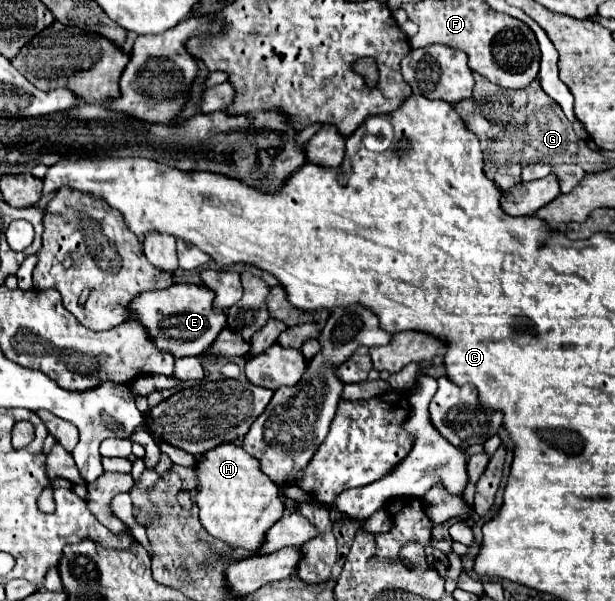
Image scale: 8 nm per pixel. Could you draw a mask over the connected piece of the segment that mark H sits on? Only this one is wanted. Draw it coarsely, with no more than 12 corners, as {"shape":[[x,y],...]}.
{"shape":[[241,445],[195,463],[207,533],[257,551],[285,511]]}

